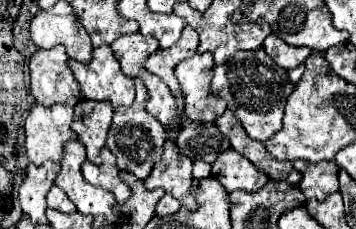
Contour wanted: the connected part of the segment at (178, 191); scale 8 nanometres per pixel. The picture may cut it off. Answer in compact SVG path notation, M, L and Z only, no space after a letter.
M172 141L164 143L164 155L154 165L148 179L144 179L144 185L148 189L162 187L166 193L174 195L178 201L182 201L184 207L196 209L198 203L190 195L192 185L192 161L178 151L178 147Z

